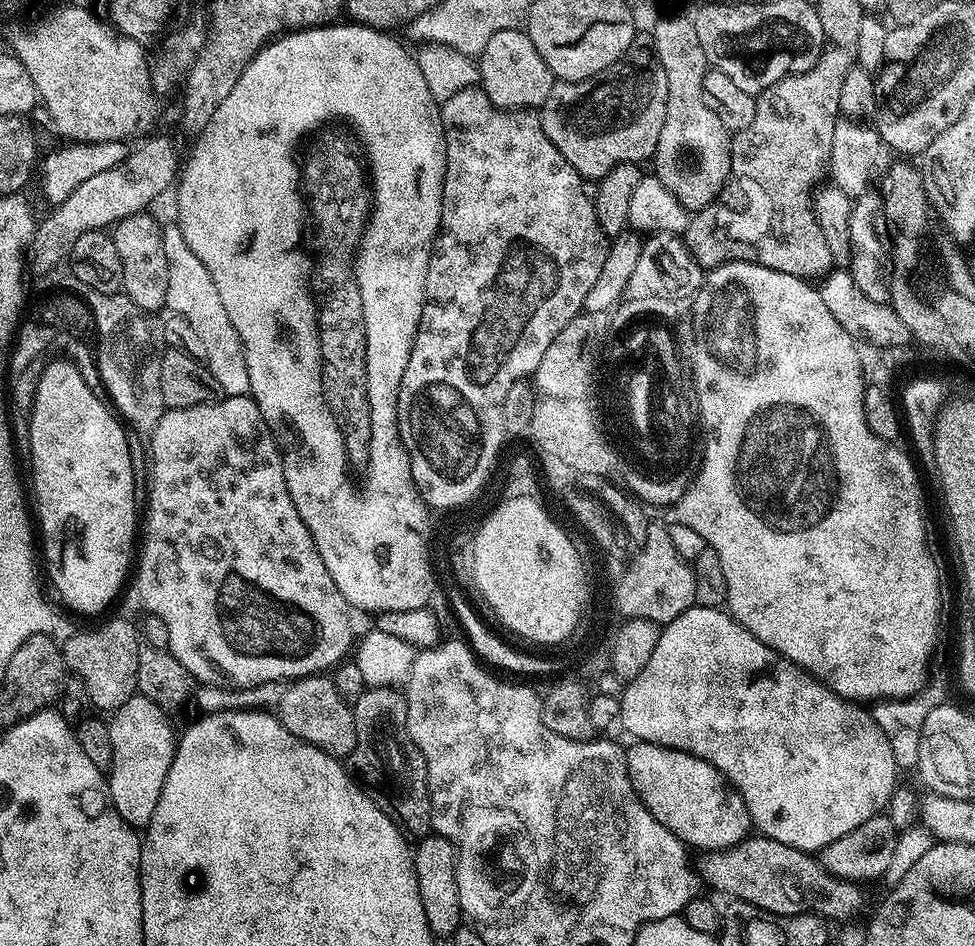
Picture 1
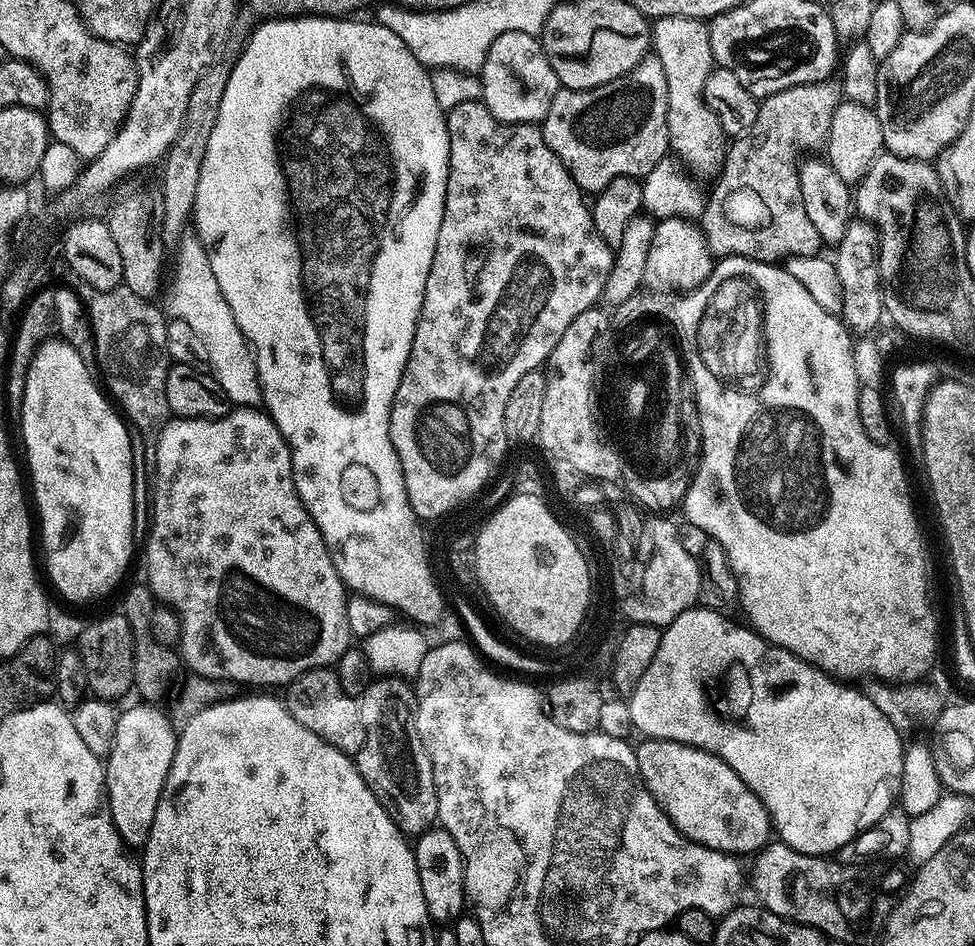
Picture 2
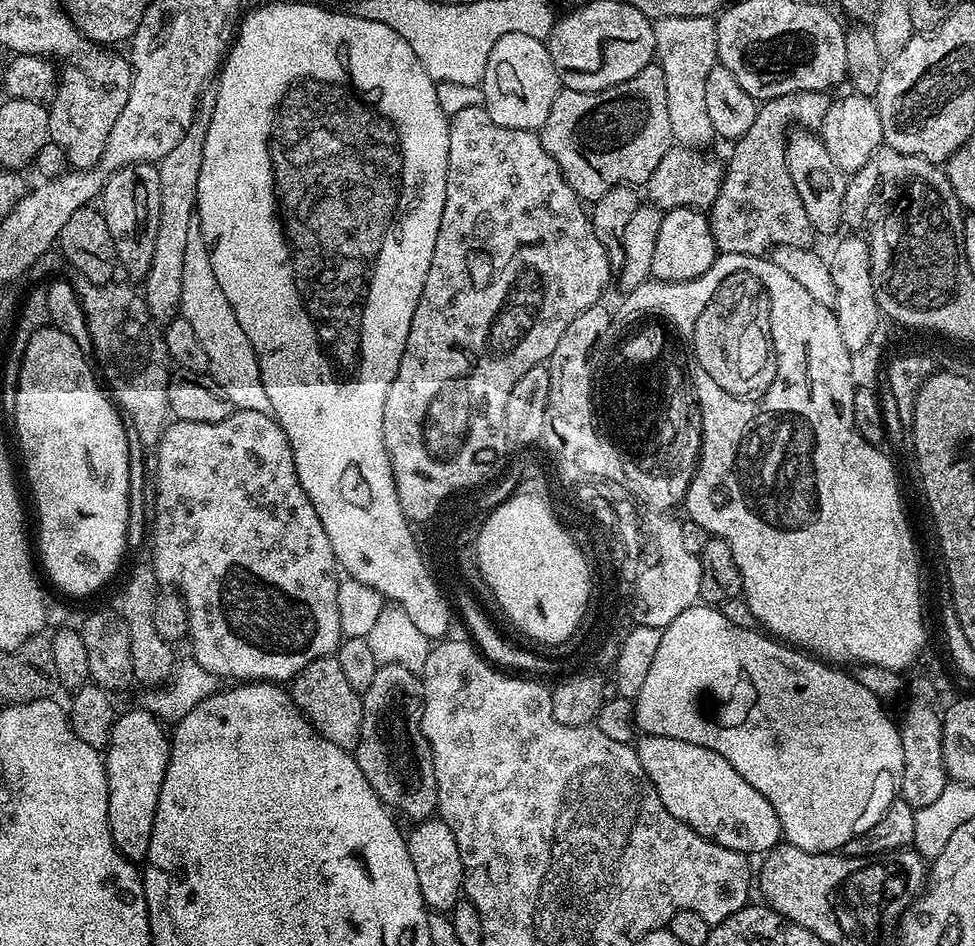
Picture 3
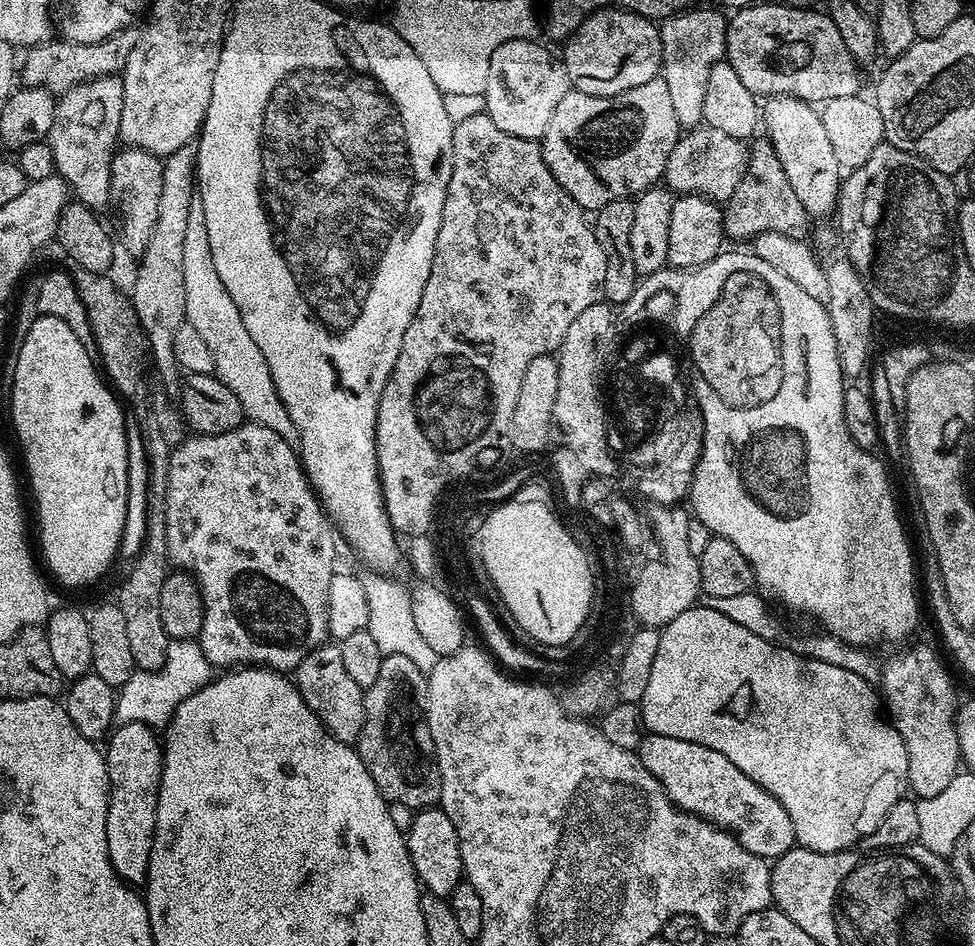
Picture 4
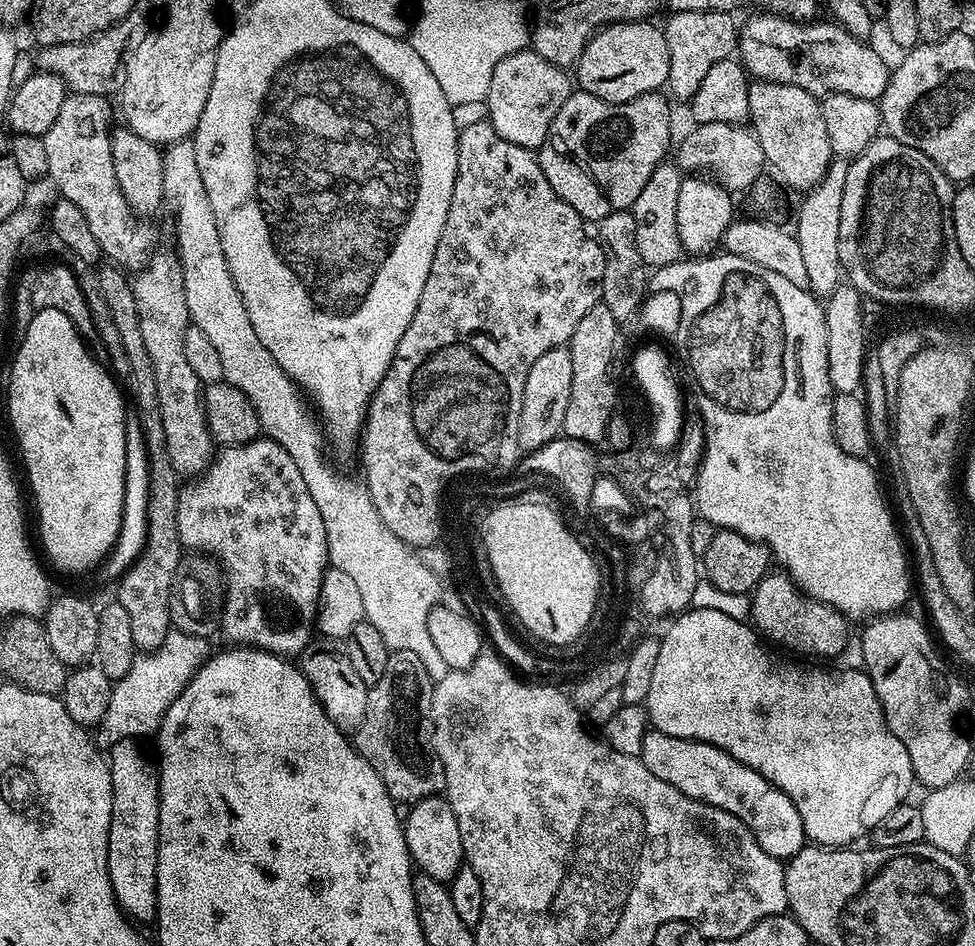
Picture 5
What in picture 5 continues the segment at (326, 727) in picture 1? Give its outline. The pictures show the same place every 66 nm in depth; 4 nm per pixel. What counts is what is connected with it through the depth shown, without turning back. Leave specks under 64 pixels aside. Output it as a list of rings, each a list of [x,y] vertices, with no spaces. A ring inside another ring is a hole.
[[[313,639],[299,653],[298,667],[330,722],[334,722],[334,726],[338,726],[341,732],[352,734],[362,726],[362,718],[366,718],[369,685],[364,684],[362,678],[358,678],[354,666],[350,666],[350,658],[341,648],[339,640]]]

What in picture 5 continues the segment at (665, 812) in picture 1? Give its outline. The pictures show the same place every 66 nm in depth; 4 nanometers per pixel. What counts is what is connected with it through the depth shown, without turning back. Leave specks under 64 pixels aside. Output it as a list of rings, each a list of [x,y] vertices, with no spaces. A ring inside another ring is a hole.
[[[649,730],[644,735],[643,742],[640,743],[639,757],[646,766],[646,770],[650,770],[650,774],[654,774],[654,778],[662,778],[670,786],[682,790],[682,794],[686,794],[690,798],[701,800],[710,806],[718,806],[722,810],[734,814],[734,818],[738,818],[752,831],[758,846],[762,846],[762,850],[766,850],[766,854],[784,862],[794,854],[798,854],[798,850],[805,848],[806,837],[802,826],[802,816],[798,814],[798,806],[794,806],[794,802],[790,802],[790,798],[782,790],[778,790],[778,786],[774,786],[766,778],[762,778],[762,774],[758,774],[758,770],[750,770],[750,766],[738,762],[738,758],[734,758],[729,752],[723,752],[721,748],[715,748],[712,744],[704,744],[700,740],[674,738],[670,734]]]

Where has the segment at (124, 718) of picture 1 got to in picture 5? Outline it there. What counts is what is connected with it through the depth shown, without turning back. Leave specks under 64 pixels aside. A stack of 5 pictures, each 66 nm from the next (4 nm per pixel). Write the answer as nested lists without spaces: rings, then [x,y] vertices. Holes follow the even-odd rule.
[[[136,740],[111,745],[108,769],[112,779],[112,813],[108,839],[108,873],[116,903],[137,925],[151,925],[156,918],[156,867],[158,866],[158,826],[160,825],[160,774],[157,765],[139,748]]]

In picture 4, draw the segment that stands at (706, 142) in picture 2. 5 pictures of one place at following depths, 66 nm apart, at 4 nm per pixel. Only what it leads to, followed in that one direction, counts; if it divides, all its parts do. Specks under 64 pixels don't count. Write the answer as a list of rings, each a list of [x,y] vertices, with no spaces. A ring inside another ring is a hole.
[[[696,6],[667,17],[659,25],[662,42],[662,79],[666,82],[671,100],[674,101],[674,115],[684,130],[691,130],[703,121],[702,98],[706,98],[706,81],[710,79],[713,66],[725,59],[724,43],[728,32],[728,20],[723,11],[713,8]]]

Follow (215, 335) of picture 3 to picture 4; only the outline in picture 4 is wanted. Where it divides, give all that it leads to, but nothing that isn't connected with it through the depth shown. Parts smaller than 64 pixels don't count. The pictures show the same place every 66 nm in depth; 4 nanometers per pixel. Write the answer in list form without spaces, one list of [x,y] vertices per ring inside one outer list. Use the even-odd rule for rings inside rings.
[[[198,202],[190,206],[186,239],[182,245],[182,278],[186,278],[184,318],[206,341],[206,347],[214,358],[214,375],[238,398],[243,415],[251,423],[266,426],[285,438],[295,437],[296,427],[282,398],[278,398],[270,366],[266,366],[266,358],[262,358],[262,350],[258,350],[254,338],[250,338],[250,330],[246,330],[242,314],[238,314],[238,306],[234,306],[234,298],[226,294],[226,286],[222,286],[222,278],[218,278],[218,270],[214,270],[210,238],[206,238],[206,218]]]

